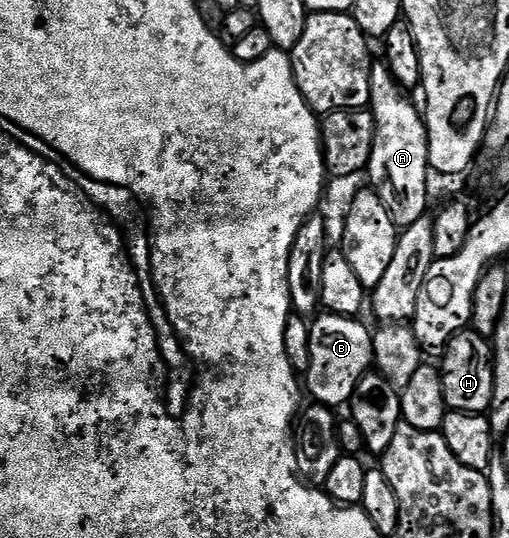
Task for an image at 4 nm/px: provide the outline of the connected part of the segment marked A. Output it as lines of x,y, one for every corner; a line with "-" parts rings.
376,63
370,75
370,108
376,124
374,151
366,170
371,188
390,211
394,223
401,230
408,229
428,210
428,129
424,126
421,110
411,101
409,94
400,88
387,64

